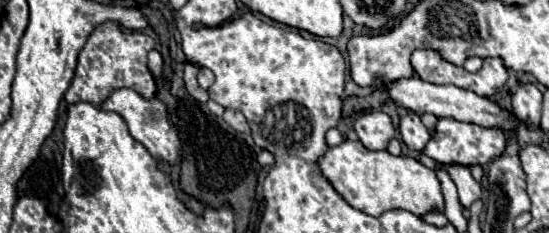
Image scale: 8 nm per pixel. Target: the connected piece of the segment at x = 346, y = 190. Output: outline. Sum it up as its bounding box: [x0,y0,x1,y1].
[319,140,443,216]

